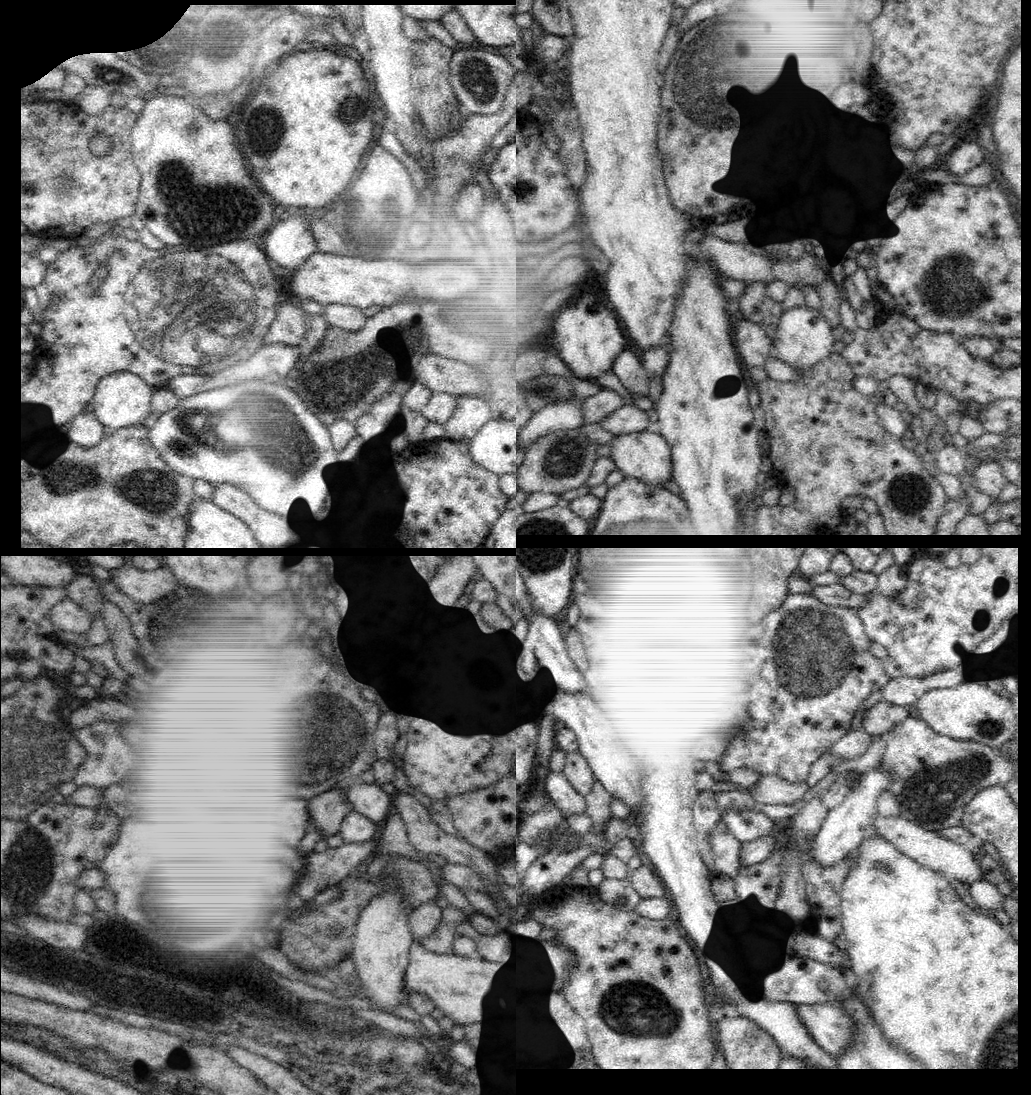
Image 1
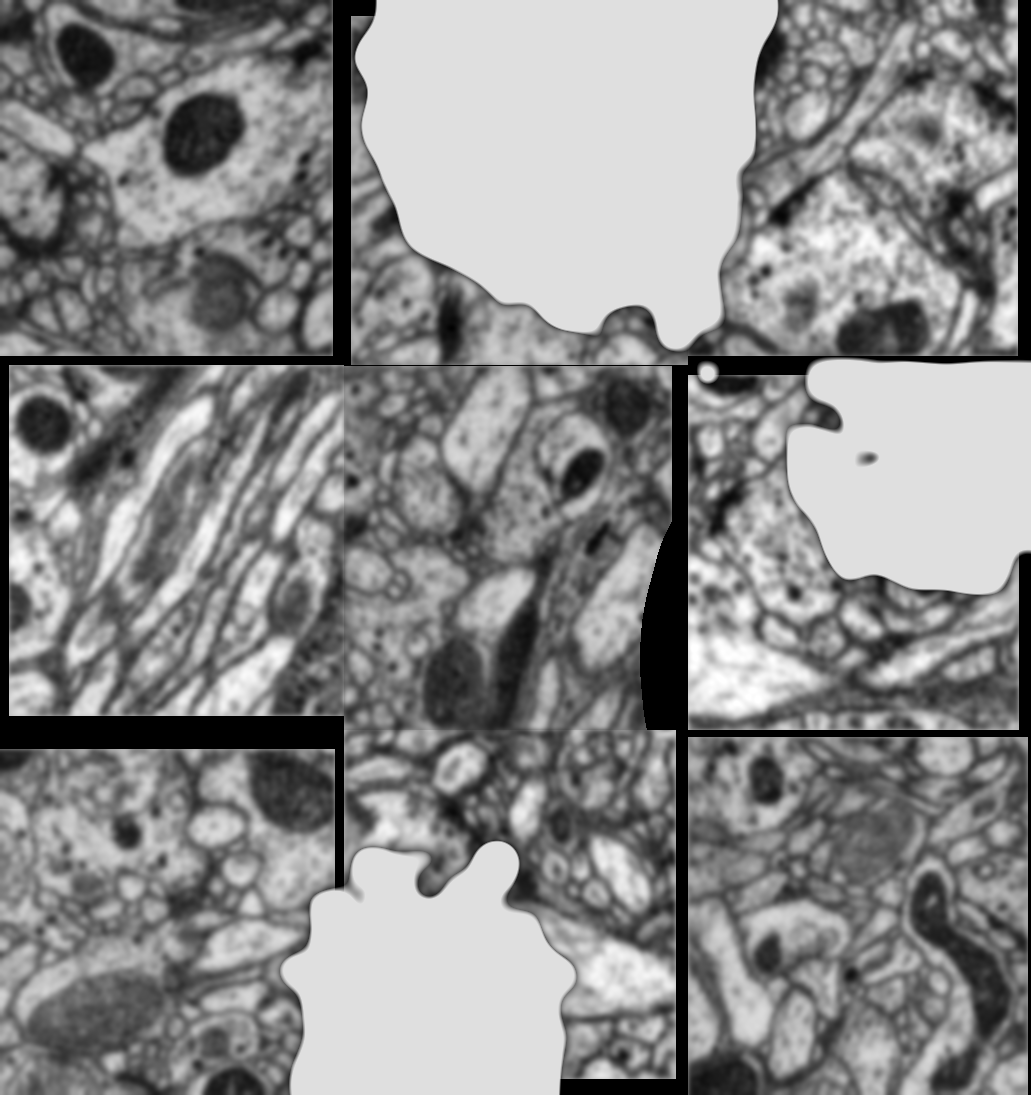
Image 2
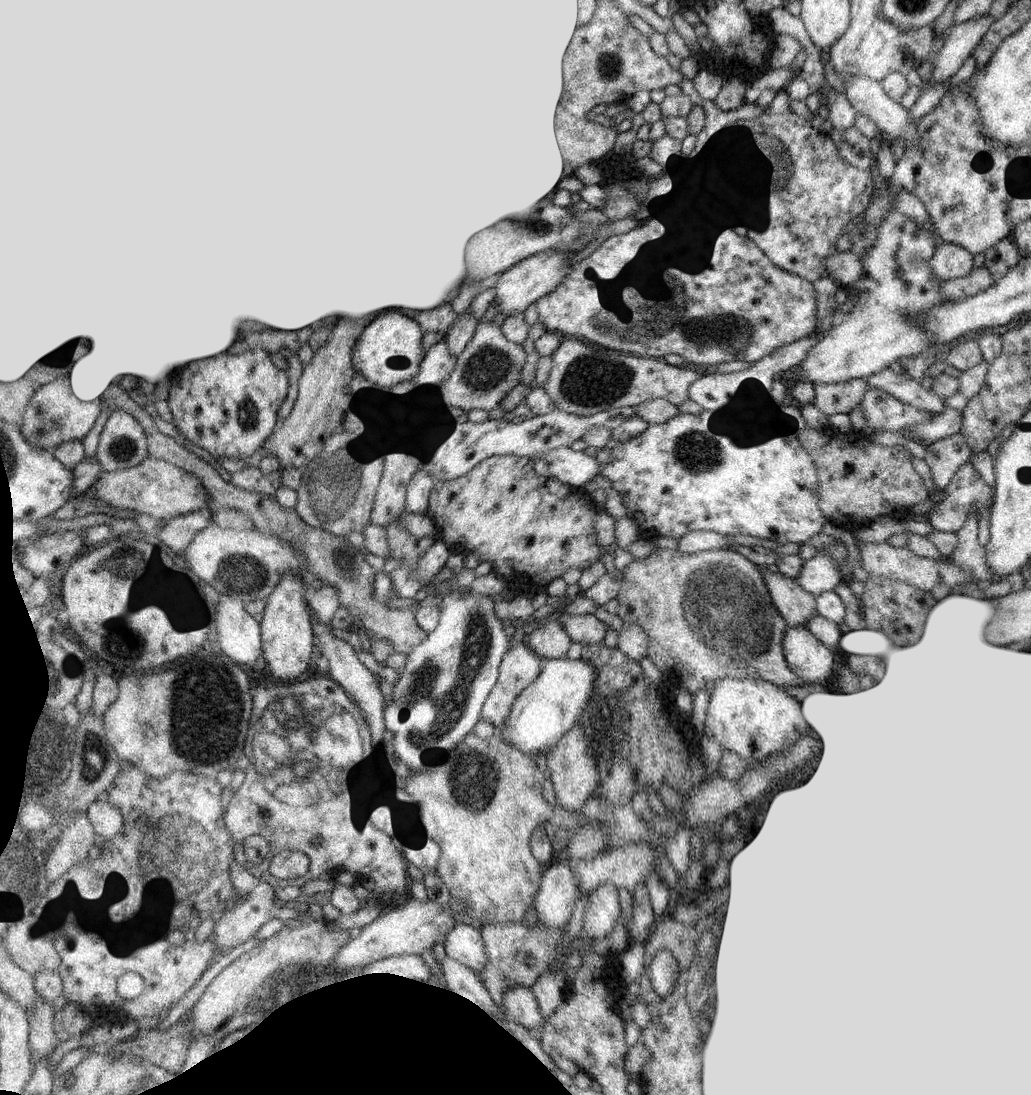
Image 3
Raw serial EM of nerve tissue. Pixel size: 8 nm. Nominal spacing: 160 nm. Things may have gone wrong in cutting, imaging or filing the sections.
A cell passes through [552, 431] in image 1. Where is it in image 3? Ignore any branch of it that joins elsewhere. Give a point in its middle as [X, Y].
[437, 367]

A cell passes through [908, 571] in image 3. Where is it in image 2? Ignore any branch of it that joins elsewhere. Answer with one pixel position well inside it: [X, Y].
[363, 568]

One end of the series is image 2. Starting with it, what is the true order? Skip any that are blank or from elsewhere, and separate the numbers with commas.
2, 3, 1

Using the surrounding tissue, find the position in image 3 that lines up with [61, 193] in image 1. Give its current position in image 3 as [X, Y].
[186, 861]

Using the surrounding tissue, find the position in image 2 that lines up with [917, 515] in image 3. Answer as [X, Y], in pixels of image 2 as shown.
[372, 513]

